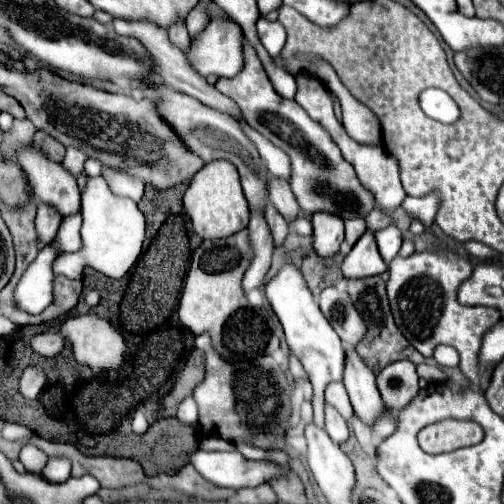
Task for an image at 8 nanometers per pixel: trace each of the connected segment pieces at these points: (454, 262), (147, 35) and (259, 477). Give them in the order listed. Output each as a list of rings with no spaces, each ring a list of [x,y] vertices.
[[[433,248],[425,252],[415,252],[407,258],[397,256],[389,262],[389,282],[387,296],[391,300],[391,312],[395,324],[425,358],[433,356],[435,346],[447,344],[459,352],[459,368],[465,377],[486,390],[490,384],[496,366],[481,371],[479,350],[483,344],[485,332],[501,320],[497,308],[487,306],[463,306],[457,300],[459,286],[471,276],[473,264],[469,258],[463,258],[447,248]]]
[[[113,18],[111,26],[113,26],[113,30],[115,30],[119,36],[135,38],[135,40],[139,40],[139,42],[145,46],[145,50],[147,50],[147,52],[151,54],[151,58],[153,58],[153,64],[155,64],[153,68],[155,68],[155,72],[159,74],[157,78],[159,78],[163,84],[167,84],[169,88],[175,88],[177,92],[183,92],[183,94],[187,94],[187,96],[197,98],[201,104],[205,104],[205,106],[209,106],[209,108],[215,108],[215,110],[225,112],[225,114],[229,114],[229,116],[235,116],[237,120],[245,120],[243,114],[241,114],[241,110],[239,110],[239,106],[237,106],[229,96],[225,96],[225,94],[221,94],[219,90],[215,90],[215,88],[213,88],[211,84],[207,84],[205,78],[199,76],[197,72],[191,72],[191,64],[187,64],[187,56],[183,56],[183,52],[169,40],[167,28],[161,28],[161,26],[157,26],[155,22],[149,22],[149,20],[123,20],[123,18]]]
[[[197,450],[189,456],[189,462],[197,468],[197,472],[217,484],[227,488],[243,488],[243,486],[259,486],[273,478],[283,476],[287,472],[285,466],[275,466],[269,462],[245,460],[239,452],[205,452]]]

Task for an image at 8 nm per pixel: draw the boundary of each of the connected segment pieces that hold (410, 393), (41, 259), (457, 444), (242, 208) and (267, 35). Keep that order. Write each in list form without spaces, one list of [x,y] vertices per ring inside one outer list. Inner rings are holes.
[[[399,360],[385,366],[377,374],[377,388],[391,412],[405,408],[419,392],[419,376],[415,364]]]
[[[47,245],[29,264],[15,286],[15,308],[27,314],[39,314],[53,302],[53,260],[55,250]]]
[[[448,419],[425,426],[419,432],[419,446],[429,454],[439,454],[439,452],[452,452],[457,448],[478,444],[483,437],[484,432],[477,423]],[[463,423],[471,425],[465,426]]]
[[[215,160],[205,164],[191,180],[183,196],[185,210],[193,222],[193,230],[207,240],[233,236],[249,224],[249,208],[241,190],[239,172],[227,160]]]
[[[259,18],[257,24],[255,24],[255,28],[257,28],[259,42],[265,46],[265,50],[273,58],[277,58],[279,52],[283,50],[283,46],[285,46],[285,40],[287,40],[287,32],[285,32],[283,24],[281,22],[269,22],[265,18]]]

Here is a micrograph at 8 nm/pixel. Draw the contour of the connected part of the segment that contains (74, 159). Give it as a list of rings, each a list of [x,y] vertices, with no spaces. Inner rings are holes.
[[[67,148],[67,154],[65,154],[65,160],[63,160],[63,166],[73,172],[73,176],[77,176],[81,170],[83,170],[83,164],[87,160],[87,154],[81,152],[79,148]]]

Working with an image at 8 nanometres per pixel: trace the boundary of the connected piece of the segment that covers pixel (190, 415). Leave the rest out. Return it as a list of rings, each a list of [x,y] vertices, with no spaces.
[[[193,396],[185,398],[185,400],[179,404],[177,418],[179,418],[181,424],[187,424],[187,426],[195,426],[195,424],[197,424],[197,404],[195,404]]]

